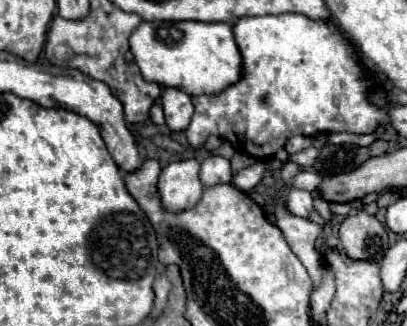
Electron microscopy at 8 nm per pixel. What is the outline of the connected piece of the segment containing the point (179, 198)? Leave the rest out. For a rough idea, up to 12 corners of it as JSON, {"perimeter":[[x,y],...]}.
{"perimeter":[[201,163],[167,165],[157,193],[167,211],[179,213],[201,199]]}

